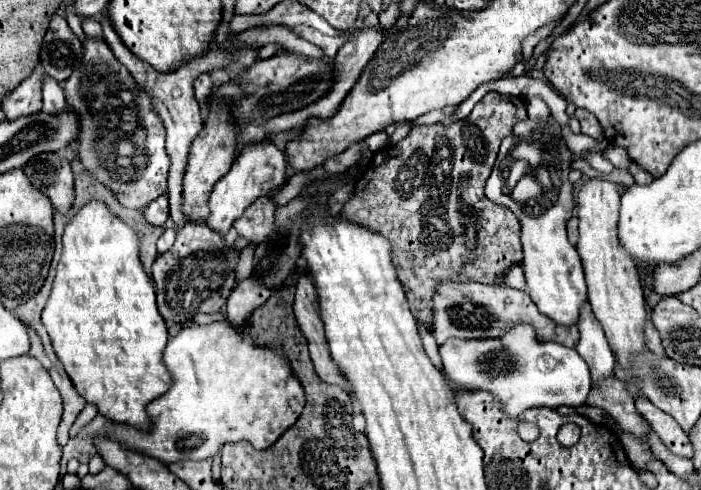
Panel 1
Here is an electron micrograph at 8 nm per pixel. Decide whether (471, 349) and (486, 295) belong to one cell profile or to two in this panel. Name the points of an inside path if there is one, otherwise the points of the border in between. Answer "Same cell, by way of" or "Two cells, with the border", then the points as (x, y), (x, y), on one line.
Two cells, with the border (440, 347), (451, 338), (465, 340), (498, 339), (498, 337), (503, 337), (512, 325), (532, 326), (536, 332), (537, 340), (553, 341), (556, 343)

